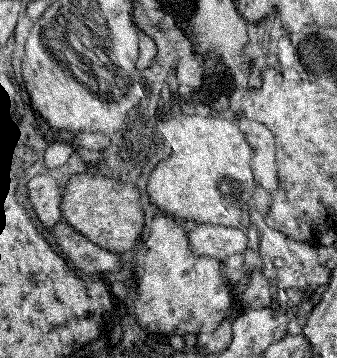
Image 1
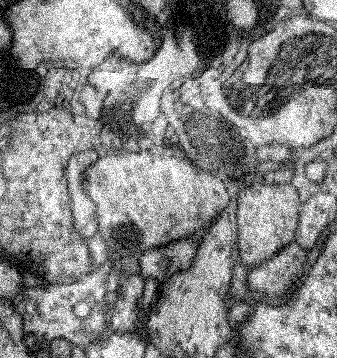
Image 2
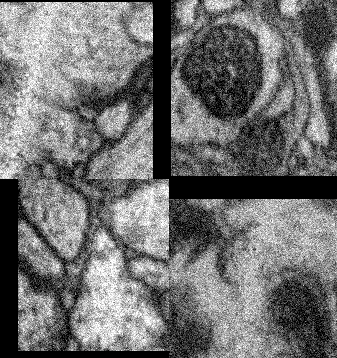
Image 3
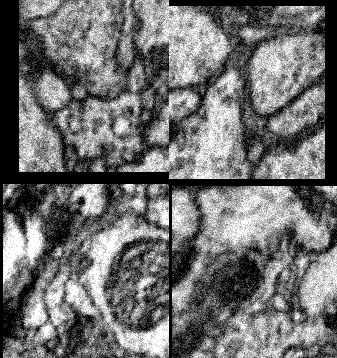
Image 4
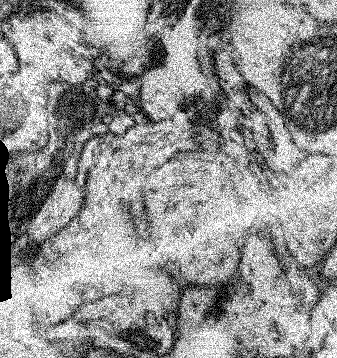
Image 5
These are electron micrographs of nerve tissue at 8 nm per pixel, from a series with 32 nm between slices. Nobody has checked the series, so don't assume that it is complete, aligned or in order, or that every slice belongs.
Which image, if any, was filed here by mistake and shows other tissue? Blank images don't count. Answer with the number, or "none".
none

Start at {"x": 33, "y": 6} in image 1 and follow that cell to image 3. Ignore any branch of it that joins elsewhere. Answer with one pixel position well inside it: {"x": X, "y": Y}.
{"x": 178, "y": 41}

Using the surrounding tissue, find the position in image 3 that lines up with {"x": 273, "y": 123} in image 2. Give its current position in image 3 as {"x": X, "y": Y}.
{"x": 209, "y": 120}

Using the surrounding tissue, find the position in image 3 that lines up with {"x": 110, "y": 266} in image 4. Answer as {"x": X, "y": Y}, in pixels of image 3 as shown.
{"x": 263, "y": 61}

